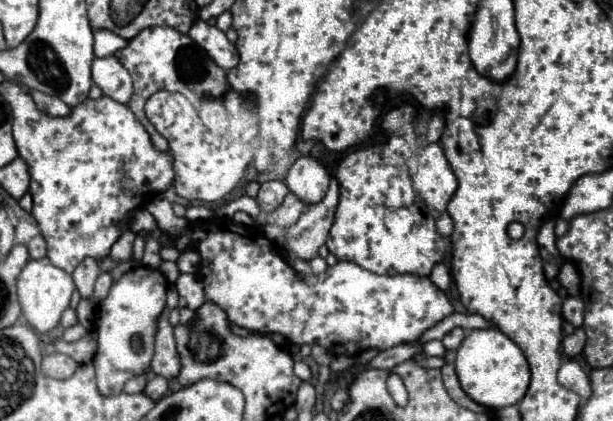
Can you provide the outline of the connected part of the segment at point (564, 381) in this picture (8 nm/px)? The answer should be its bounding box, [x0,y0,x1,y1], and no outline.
[557,360,591,400]

